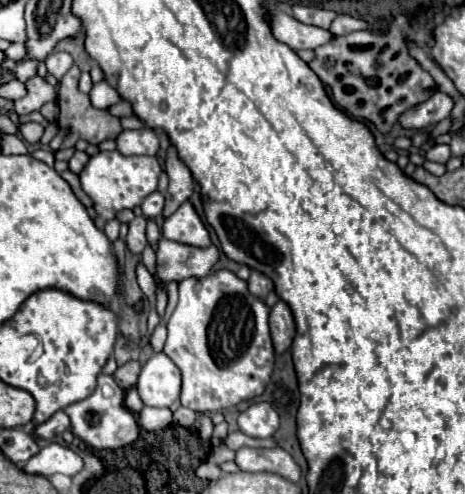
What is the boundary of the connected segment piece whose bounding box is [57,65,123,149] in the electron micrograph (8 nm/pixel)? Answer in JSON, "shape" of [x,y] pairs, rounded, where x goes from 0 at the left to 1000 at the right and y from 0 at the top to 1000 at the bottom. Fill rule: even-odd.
{"shape":[[[157,132],[131,160],[131,172],[127,172],[127,196],[123,196],[123,209],[127,209],[127,257],[144,265],[131,298],[157,298],[170,281],[183,281],[187,289],[200,289],[200,294],[213,294],[217,285],[226,281],[247,281],[265,261],[256,253],[256,241],[252,237],[239,237],[230,225],[217,225],[217,221],[204,221],[191,204],[191,192],[174,188],[166,180],[166,164],[170,164],[170,140],[166,132]]]}

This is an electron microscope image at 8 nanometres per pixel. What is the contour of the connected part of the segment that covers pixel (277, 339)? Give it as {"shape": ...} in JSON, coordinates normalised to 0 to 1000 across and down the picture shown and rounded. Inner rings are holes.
{"shape":[[[609,609],[591,613],[591,621],[583,626],[578,658],[583,658],[583,686],[587,686],[591,711],[613,715],[626,702],[634,682],[634,650],[617,613]]]}

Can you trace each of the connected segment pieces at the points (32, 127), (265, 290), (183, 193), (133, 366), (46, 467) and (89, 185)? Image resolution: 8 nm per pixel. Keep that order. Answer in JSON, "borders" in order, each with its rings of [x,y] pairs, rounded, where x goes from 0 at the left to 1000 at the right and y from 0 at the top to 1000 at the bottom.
{"borders":[[[[49,249],[49,257],[41,265],[58,289],[84,289],[88,273],[92,273],[92,257],[84,249]]],[[[540,549],[540,561],[535,561],[531,577],[535,577],[535,593],[557,601],[557,605],[570,605],[587,589],[587,569],[557,549]]],[[[363,298],[359,306],[359,326],[355,326],[355,346],[363,354],[363,379],[359,379],[359,395],[355,395],[355,423],[351,423],[351,443],[359,443],[363,435],[372,435],[389,411],[398,411],[411,391],[415,391],[415,358],[406,350],[406,342],[398,338],[398,330],[381,318],[376,298]]],[[[277,731],[277,735],[260,739],[260,743],[243,755],[243,767],[252,771],[252,779],[260,779],[260,787],[282,787],[282,783],[290,783],[290,775],[295,775],[299,751],[303,751],[299,731]]],[[[105,897],[84,909],[54,941],[49,953],[62,962],[92,962],[105,966],[114,957],[135,957],[135,962],[161,962],[178,949],[178,929],[153,913],[148,905]]],[[[213,306],[191,322],[183,342],[174,346],[174,379],[196,399],[200,419],[209,427],[204,455],[222,468],[230,447],[247,443],[247,435],[265,423],[286,423],[308,411],[308,403],[338,383],[338,362],[346,354],[346,334],[338,318],[299,314],[269,318],[256,306]]]]}

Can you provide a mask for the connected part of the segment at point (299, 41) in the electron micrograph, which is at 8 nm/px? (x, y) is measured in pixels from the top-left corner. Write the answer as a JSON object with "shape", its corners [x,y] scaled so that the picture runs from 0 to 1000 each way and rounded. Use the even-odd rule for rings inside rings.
{"shape":[[[596,14],[583,18],[583,59],[587,71],[622,91],[634,103],[647,99],[682,99],[716,79],[716,71],[703,59],[686,59],[673,51],[647,51],[639,38],[604,26]]]}

